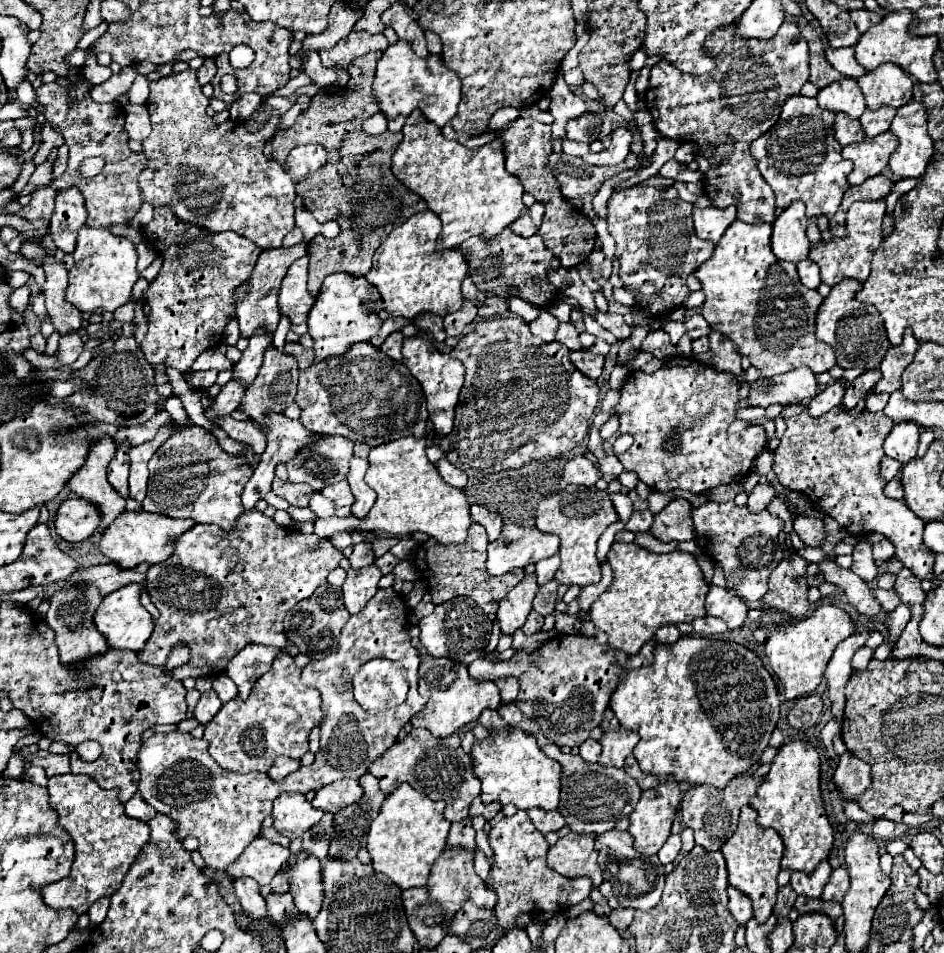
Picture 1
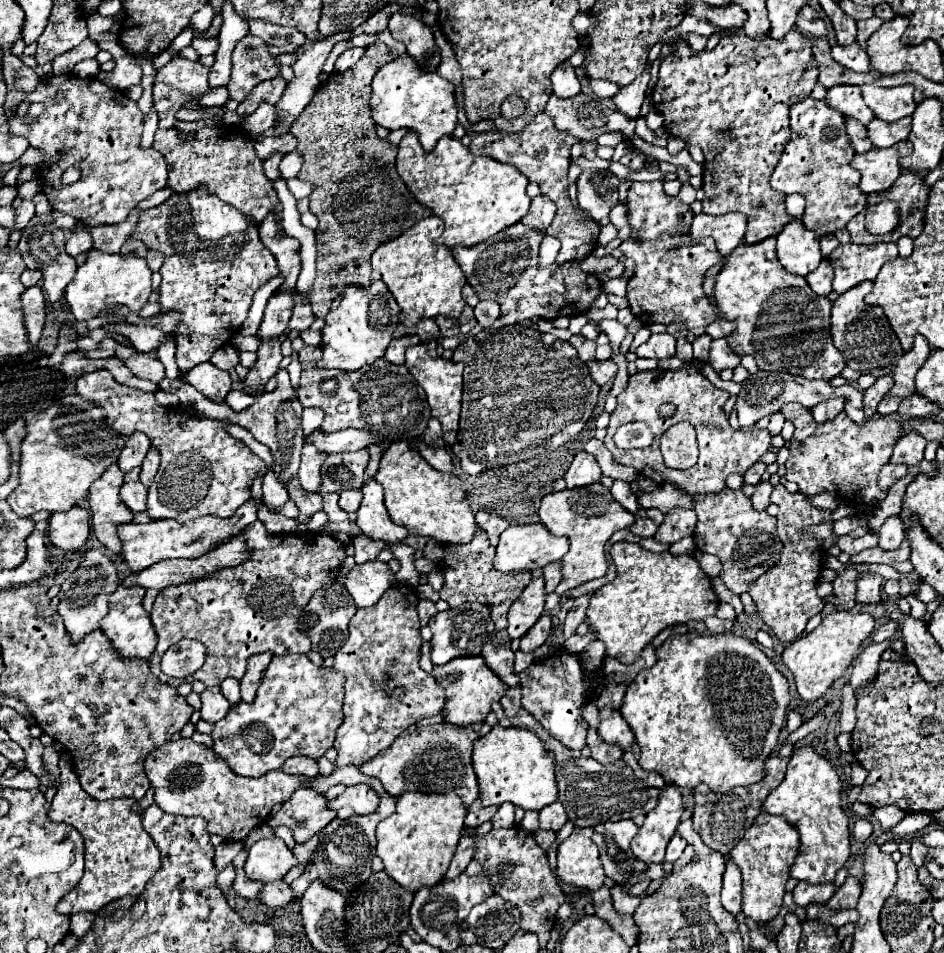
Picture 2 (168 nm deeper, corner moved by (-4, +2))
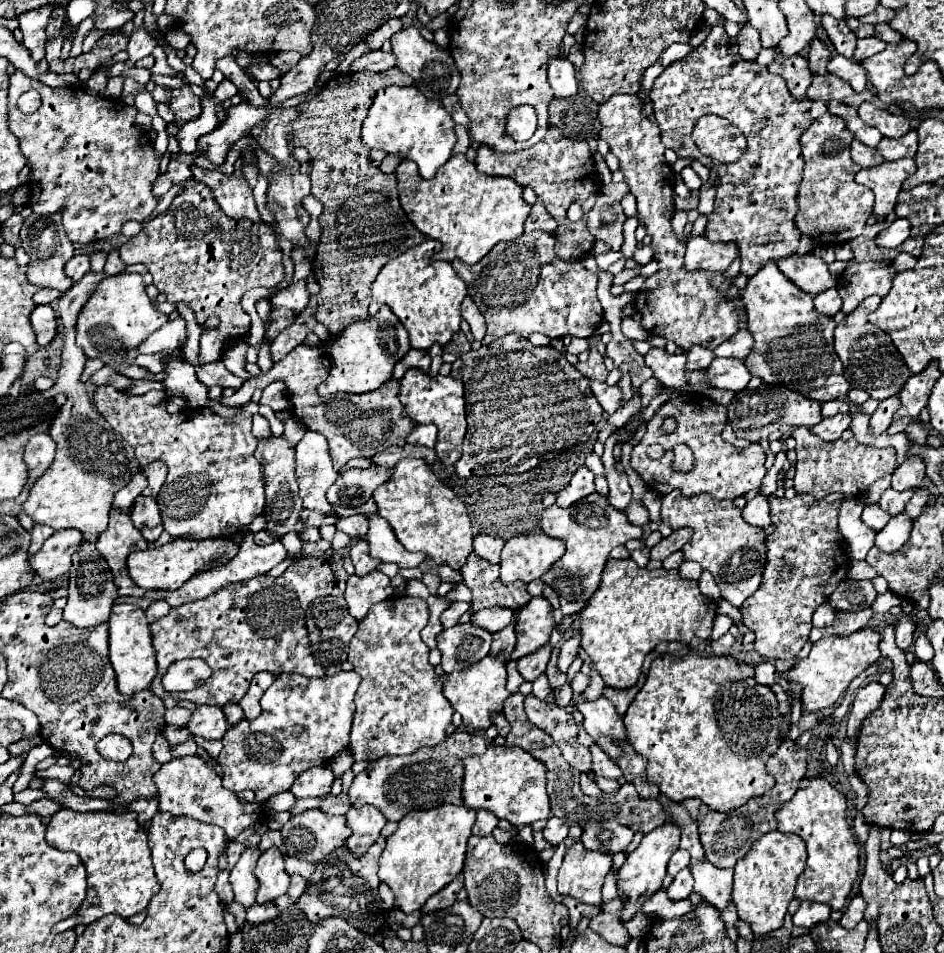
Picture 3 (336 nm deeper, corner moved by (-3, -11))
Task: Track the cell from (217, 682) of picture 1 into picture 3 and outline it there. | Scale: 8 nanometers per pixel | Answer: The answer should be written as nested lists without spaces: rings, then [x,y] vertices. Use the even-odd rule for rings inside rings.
[[[235,703],[225,705],[225,707],[223,707],[223,713],[225,713],[225,719],[227,719],[229,727],[237,725],[237,723],[243,719],[243,709],[241,709],[239,705],[235,705]]]

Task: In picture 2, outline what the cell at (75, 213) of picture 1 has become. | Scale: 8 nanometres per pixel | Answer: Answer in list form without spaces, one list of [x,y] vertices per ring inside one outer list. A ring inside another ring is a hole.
[[[78,222],[78,226],[68,234],[68,240],[66,240],[66,252],[70,256],[76,256],[76,254],[82,254],[82,252],[88,252],[88,248],[92,248],[92,236],[88,232],[88,226],[86,222]]]

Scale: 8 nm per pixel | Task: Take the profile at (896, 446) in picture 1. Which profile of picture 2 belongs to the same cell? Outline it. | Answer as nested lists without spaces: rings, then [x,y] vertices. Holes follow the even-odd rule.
[[[916,432],[900,434],[898,442],[894,444],[894,454],[890,458],[892,464],[918,464],[924,458],[926,440],[922,436],[916,436]]]

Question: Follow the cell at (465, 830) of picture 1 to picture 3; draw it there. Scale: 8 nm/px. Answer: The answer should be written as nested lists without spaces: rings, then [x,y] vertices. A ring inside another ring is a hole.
[[[459,875],[451,885],[447,885],[445,889],[441,889],[439,893],[435,893],[435,897],[431,897],[431,899],[427,901],[427,905],[423,905],[421,913],[427,915],[427,913],[433,913],[433,911],[451,907],[451,905],[457,901],[457,893],[459,893],[461,887],[463,887],[463,875]]]

